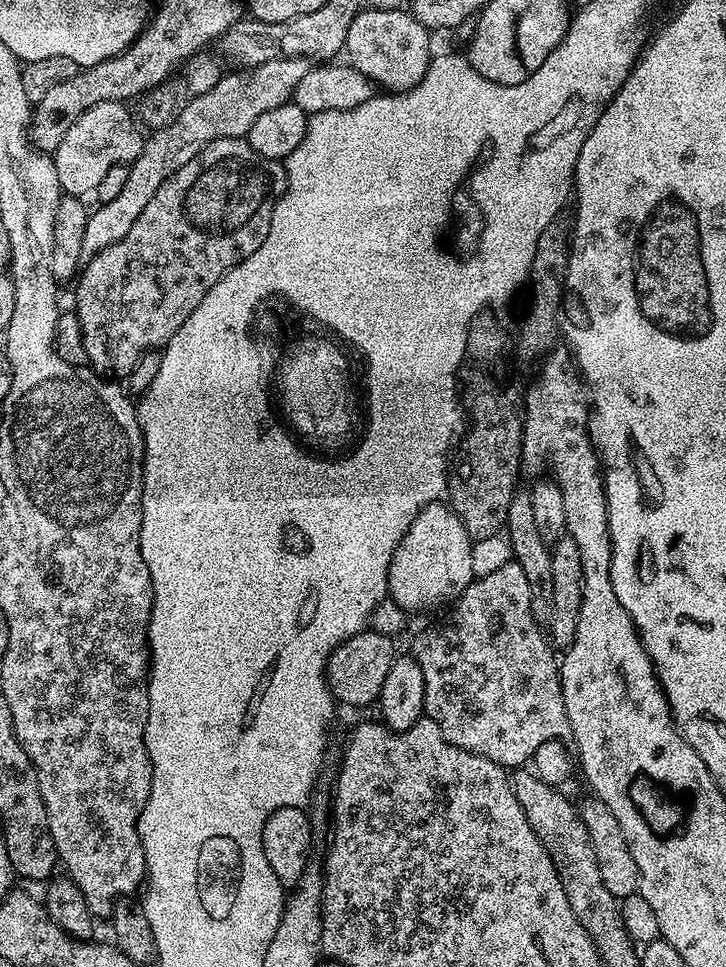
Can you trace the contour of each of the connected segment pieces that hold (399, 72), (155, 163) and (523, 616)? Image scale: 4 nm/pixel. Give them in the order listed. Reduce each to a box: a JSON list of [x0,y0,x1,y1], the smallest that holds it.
[[344,8,434,94],[82,58,310,258],[410,562,572,770]]

